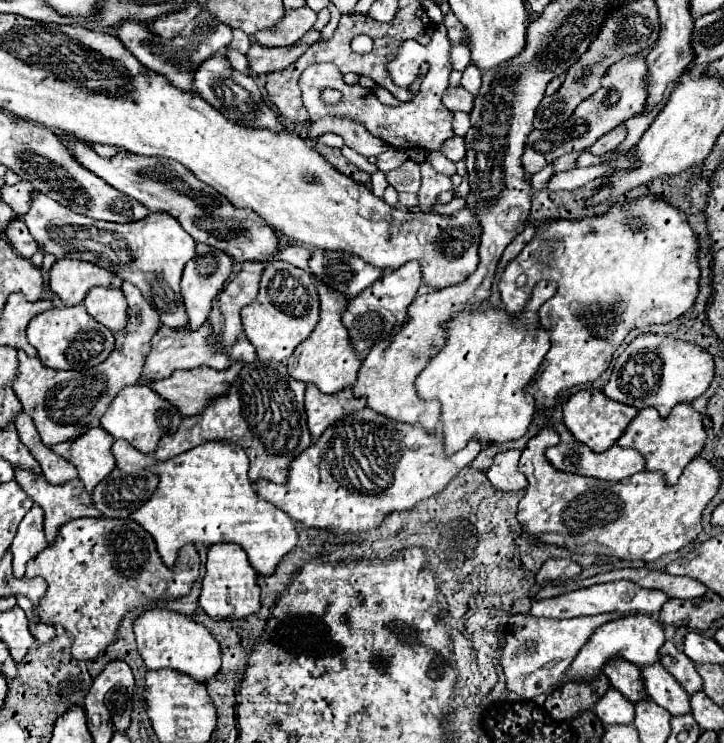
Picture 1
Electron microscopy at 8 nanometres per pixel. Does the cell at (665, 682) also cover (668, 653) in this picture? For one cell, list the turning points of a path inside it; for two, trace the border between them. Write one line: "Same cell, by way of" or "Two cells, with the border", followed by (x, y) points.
Two cells, with the border (659, 661), (677, 679), (690, 696)

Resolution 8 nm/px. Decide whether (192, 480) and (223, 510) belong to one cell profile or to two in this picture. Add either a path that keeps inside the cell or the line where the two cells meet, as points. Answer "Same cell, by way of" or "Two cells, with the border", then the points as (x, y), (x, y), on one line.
Same cell, by way of (198, 496), (202, 507)

